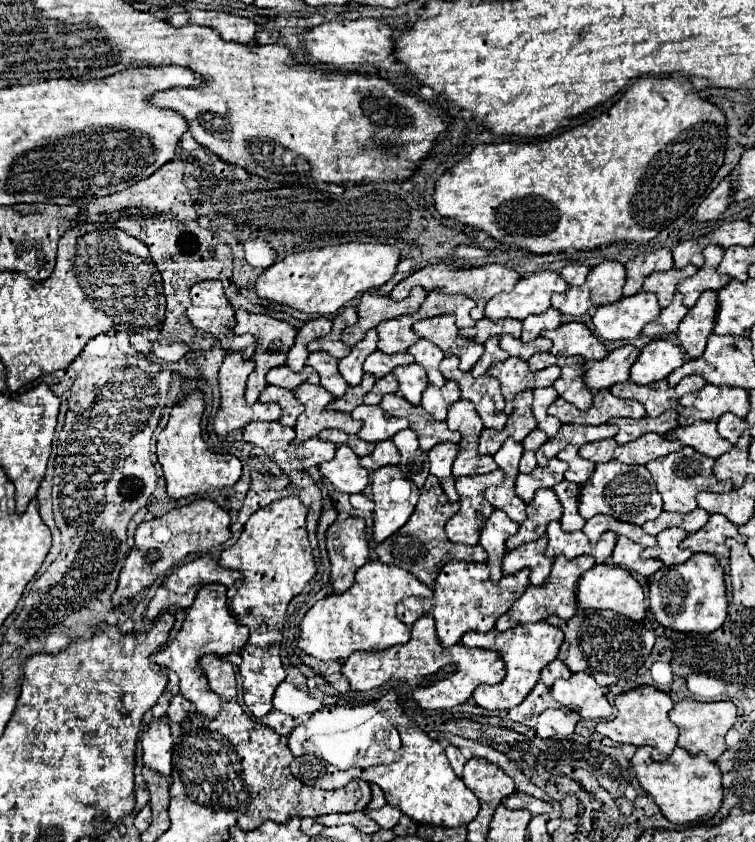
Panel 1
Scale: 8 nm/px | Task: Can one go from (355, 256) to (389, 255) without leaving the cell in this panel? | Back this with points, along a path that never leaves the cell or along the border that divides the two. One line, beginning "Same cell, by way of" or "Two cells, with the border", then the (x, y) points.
Same cell, by way of (372, 260)

